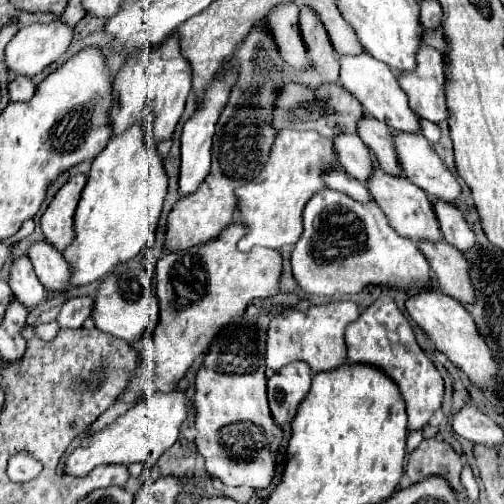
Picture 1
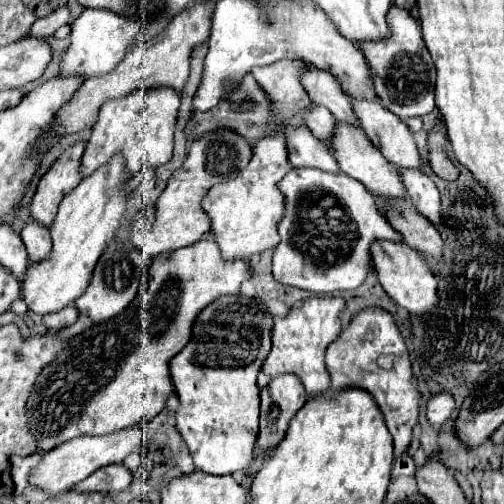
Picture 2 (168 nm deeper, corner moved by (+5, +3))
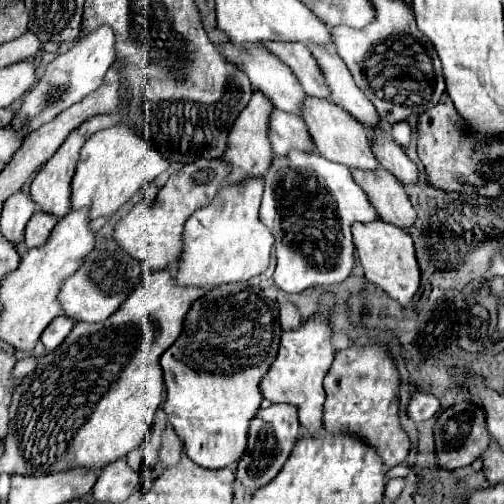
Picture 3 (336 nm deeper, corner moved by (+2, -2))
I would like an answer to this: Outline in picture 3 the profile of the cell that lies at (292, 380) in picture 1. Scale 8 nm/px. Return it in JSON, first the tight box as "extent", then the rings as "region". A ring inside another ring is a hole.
{"extent":[237,404,303,492],"region":[[[271,404],[265,410],[259,410],[249,426],[249,444],[245,456],[237,464],[237,480],[247,488],[247,492],[255,492],[259,486],[271,482],[279,470],[283,468],[293,444],[303,438],[303,426],[297,418],[297,408],[293,404]]]}

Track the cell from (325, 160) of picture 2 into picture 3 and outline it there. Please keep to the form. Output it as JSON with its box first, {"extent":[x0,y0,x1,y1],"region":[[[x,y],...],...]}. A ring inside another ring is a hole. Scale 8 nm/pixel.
{"extent":[269,110,317,156],"region":[[[275,110],[269,124],[269,132],[271,132],[271,144],[277,156],[287,156],[291,150],[317,152],[307,132],[307,126],[299,116],[291,116],[287,112]]]}

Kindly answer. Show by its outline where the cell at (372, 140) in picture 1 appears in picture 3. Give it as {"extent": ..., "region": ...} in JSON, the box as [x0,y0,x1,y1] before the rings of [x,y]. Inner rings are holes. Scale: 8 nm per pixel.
{"extent":[267,42,329,98],"region":[[[271,42],[267,48],[283,62],[287,64],[297,80],[301,82],[303,90],[309,96],[319,96],[319,98],[329,98],[329,86],[325,82],[323,70],[319,68],[315,56],[309,52],[307,46],[303,44],[283,44],[283,42]]]}

